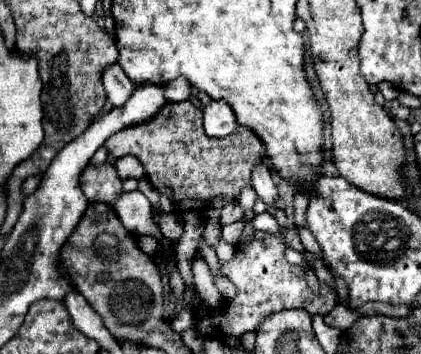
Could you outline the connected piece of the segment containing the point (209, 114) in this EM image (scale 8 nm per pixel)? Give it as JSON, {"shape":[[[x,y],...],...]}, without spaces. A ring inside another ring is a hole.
{"shape":[[[212,101],[204,107],[204,129],[210,137],[228,137],[236,127],[236,115],[228,103]]]}

